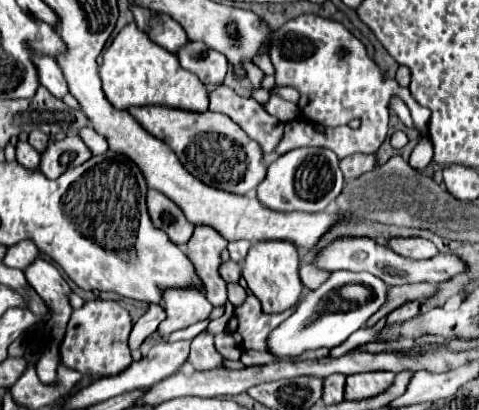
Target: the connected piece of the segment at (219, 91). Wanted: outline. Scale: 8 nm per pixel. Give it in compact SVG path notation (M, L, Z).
M221 84L215 90L209 92L209 108L215 112L223 112L229 118L233 118L255 142L259 142L259 146L263 148L263 152L273 152L275 150L275 142L279 142L279 138L283 136L283 122L277 120L275 116L271 116L257 100L253 98L241 98L237 96L229 86Z

